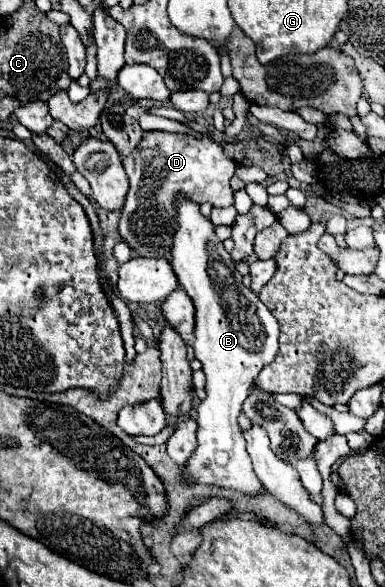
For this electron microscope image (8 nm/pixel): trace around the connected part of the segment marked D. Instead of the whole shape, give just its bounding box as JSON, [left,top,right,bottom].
[119,131,235,259]

